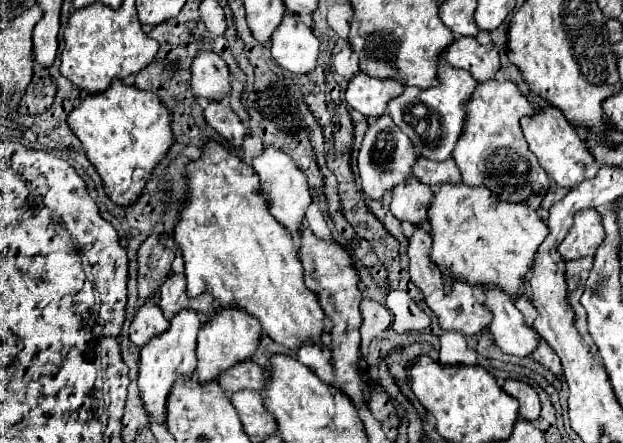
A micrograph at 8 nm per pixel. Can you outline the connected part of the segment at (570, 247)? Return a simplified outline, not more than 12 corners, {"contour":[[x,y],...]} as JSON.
{"contour":[[596,210],[576,214],[560,244],[564,260],[594,256],[604,228]]}

